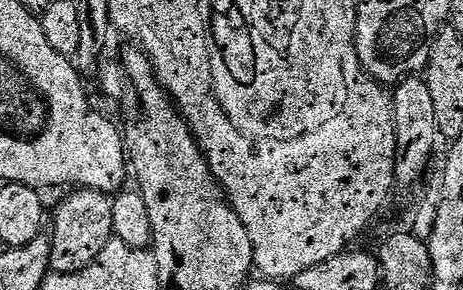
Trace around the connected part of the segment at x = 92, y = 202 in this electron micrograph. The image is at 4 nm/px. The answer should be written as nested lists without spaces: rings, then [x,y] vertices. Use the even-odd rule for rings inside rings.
[[[76,188],[69,198],[60,202],[56,215],[51,215],[52,251],[46,258],[52,261],[51,269],[58,274],[73,274],[86,268],[102,252],[102,248],[113,237],[112,202],[109,195],[100,194],[96,190]]]

